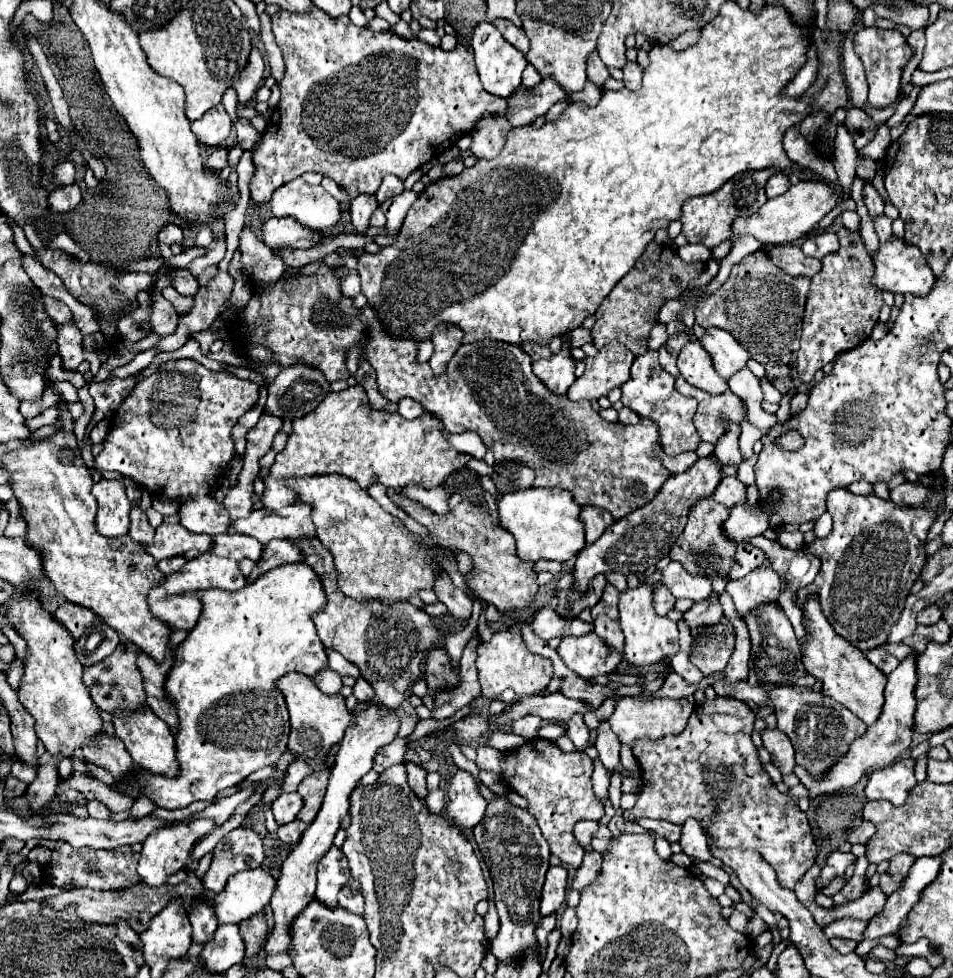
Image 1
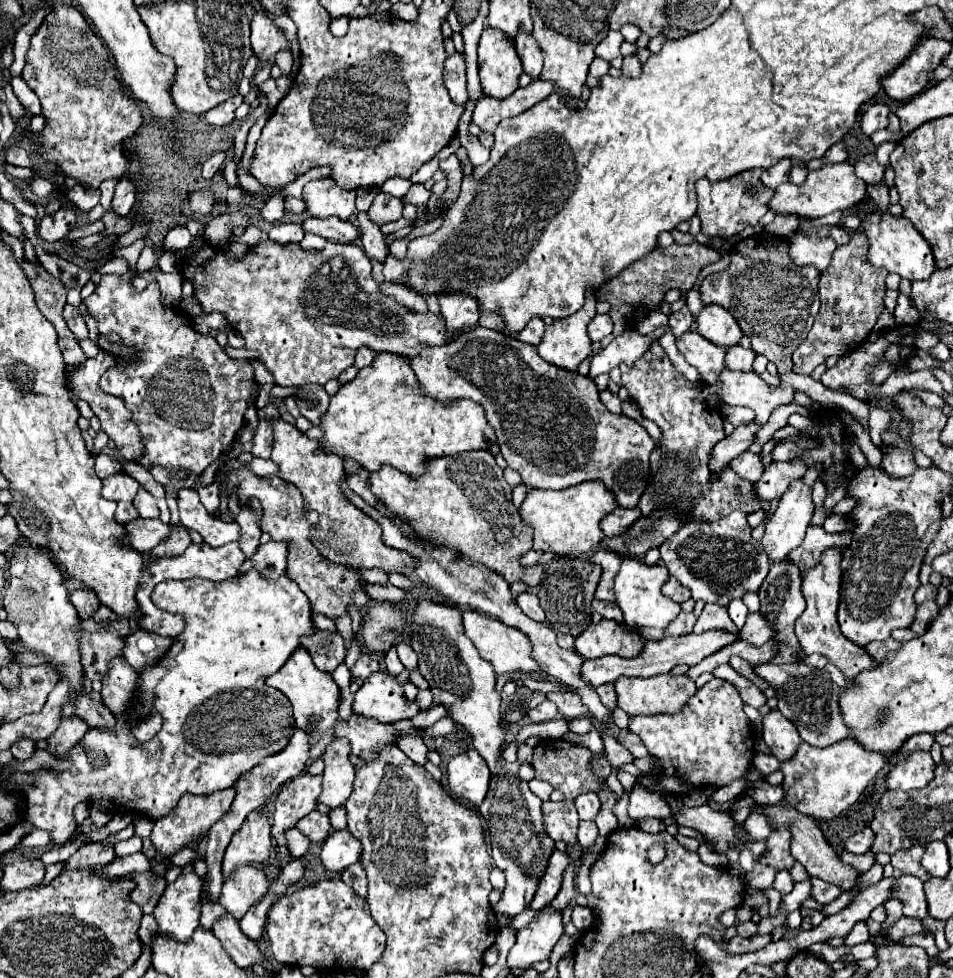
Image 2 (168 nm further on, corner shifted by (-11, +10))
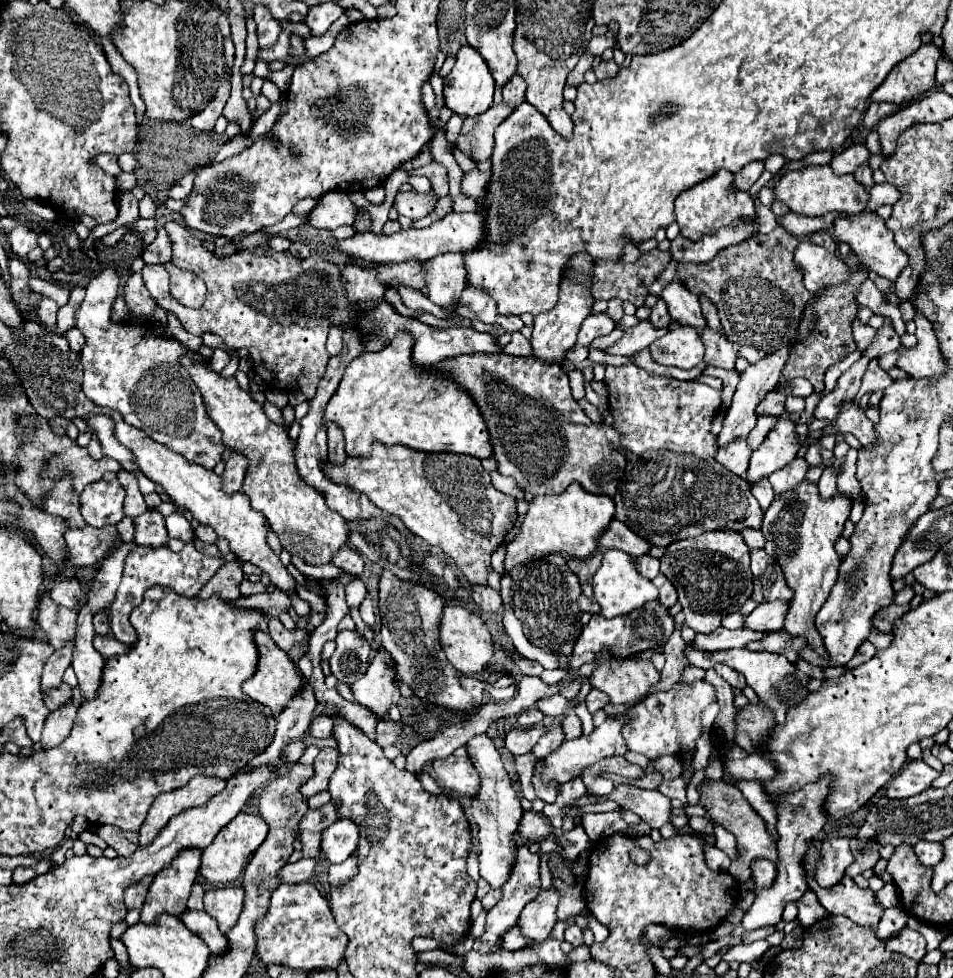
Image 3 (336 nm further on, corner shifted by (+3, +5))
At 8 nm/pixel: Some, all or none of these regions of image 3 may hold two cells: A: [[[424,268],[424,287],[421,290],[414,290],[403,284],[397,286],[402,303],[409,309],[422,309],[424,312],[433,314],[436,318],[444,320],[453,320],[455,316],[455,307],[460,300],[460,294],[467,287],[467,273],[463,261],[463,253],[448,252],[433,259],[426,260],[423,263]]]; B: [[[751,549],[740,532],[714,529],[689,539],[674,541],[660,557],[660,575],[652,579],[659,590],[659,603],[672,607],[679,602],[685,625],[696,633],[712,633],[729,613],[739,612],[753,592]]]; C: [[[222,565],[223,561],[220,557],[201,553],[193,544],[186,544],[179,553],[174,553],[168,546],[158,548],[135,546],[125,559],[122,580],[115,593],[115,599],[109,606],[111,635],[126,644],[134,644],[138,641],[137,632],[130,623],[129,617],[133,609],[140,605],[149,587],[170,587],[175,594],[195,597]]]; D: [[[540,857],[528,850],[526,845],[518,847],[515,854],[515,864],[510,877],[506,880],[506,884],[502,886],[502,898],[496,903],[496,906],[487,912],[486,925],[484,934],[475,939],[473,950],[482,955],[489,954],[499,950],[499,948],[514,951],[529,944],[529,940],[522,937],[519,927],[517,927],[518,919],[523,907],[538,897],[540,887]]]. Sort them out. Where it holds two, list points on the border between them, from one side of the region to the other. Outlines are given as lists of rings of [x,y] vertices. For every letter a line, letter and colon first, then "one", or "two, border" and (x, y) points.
A: two, border (420, 291), (447, 312), (454, 313)
B: two, border (661, 573), (675, 588), (678, 601)
C: one
D: two, border (516, 927), (510, 928), (500, 938), (501, 947)

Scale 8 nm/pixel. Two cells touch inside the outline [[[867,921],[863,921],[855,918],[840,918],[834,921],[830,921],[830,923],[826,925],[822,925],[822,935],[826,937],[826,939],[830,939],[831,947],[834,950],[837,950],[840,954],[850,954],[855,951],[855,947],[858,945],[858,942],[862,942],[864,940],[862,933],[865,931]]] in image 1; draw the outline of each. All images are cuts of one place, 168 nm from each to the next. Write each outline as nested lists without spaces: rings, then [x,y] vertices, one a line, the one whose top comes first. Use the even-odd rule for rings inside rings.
[[[840,918],[826,925],[822,925],[822,935],[826,939],[847,938],[855,942],[862,942],[864,940],[862,933],[865,931],[867,921],[855,918]]]
[[[838,937],[830,939],[830,943],[834,950],[837,950],[837,952],[844,955],[855,951],[855,947],[858,945],[858,942],[855,942],[852,939]]]

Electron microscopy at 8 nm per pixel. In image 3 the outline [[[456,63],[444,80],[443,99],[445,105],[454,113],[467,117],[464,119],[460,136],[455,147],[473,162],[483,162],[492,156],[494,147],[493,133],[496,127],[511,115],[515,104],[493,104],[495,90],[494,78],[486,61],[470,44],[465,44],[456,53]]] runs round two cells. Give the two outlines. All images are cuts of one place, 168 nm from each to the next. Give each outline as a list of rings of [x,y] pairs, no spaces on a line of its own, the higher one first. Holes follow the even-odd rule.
[[[470,44],[463,45],[455,57],[454,68],[443,79],[444,103],[454,113],[459,113],[467,118],[481,115],[493,105],[496,86],[490,69],[482,55],[479,55],[478,51],[475,51]]]
[[[498,103],[481,115],[464,119],[455,147],[473,162],[483,162],[492,156],[493,133],[496,127],[513,113],[515,104]]]

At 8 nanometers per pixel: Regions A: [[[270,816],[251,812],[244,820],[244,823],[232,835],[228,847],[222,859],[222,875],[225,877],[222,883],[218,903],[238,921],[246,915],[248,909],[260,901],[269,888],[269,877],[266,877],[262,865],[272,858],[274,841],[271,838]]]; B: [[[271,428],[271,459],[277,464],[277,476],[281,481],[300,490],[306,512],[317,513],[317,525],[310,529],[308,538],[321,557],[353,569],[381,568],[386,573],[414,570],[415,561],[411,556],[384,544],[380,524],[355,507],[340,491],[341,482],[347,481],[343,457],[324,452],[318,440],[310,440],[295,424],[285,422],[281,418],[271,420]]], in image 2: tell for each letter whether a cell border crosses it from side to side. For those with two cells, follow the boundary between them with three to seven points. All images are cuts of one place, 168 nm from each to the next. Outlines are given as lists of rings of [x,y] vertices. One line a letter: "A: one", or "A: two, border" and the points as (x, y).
A: two, border (259, 866), (257, 864), (239, 865), (225, 877)
B: one

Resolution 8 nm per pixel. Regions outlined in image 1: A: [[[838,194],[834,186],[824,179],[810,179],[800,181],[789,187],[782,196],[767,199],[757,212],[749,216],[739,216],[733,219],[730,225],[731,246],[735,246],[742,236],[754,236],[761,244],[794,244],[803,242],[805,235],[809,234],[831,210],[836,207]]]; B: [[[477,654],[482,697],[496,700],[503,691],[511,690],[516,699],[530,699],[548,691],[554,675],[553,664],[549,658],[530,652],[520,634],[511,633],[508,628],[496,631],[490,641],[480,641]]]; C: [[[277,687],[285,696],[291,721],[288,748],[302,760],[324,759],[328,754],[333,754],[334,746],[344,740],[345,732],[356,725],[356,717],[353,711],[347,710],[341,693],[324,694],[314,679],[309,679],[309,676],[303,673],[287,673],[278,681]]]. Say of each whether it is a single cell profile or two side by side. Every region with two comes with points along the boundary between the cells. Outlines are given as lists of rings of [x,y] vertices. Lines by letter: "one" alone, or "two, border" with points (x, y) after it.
A: one
B: one
C: one

